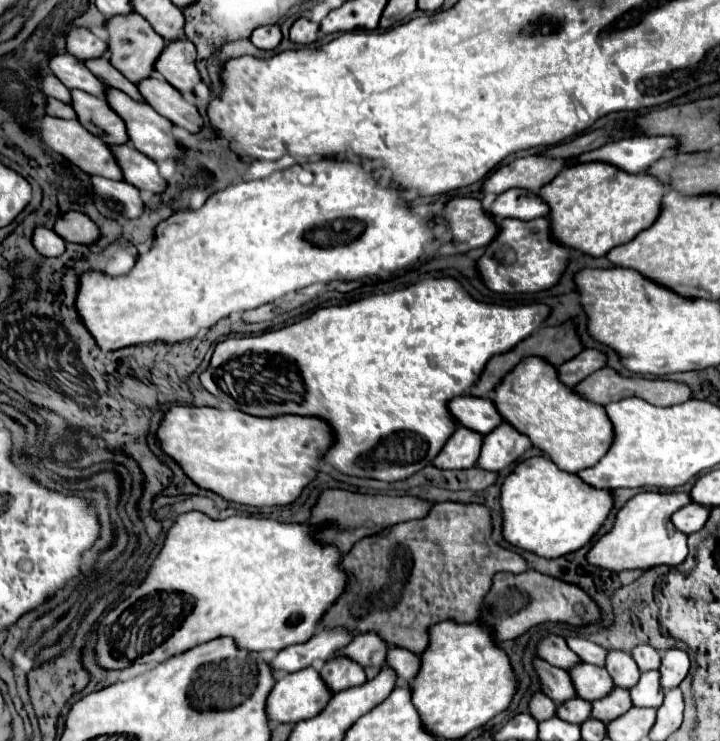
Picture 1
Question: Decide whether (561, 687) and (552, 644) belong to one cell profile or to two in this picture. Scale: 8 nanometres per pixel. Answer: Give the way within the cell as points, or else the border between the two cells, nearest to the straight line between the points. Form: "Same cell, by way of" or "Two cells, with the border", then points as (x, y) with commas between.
Two cells, with the border (539, 658), (543, 659), (544, 661), (547, 661), (548, 663), (551, 663), (554, 667), (559, 667), (560, 669), (565, 669), (566, 671), (569, 671)

